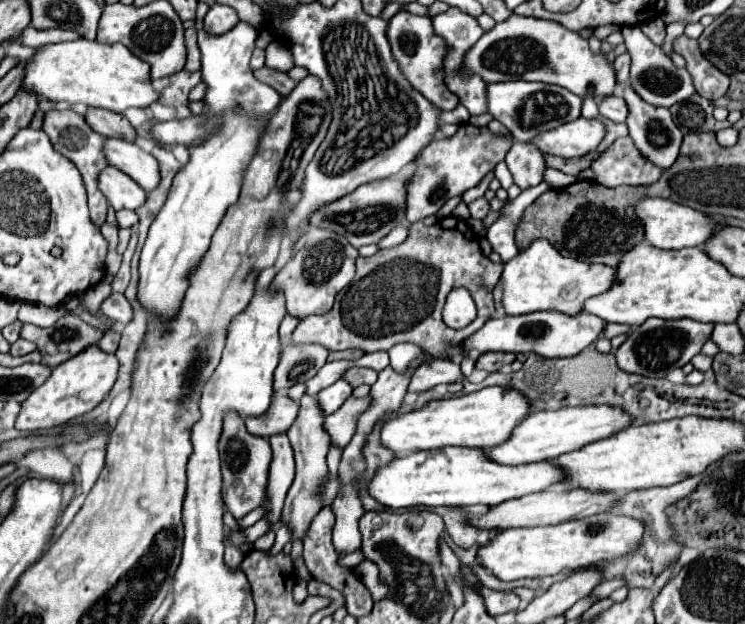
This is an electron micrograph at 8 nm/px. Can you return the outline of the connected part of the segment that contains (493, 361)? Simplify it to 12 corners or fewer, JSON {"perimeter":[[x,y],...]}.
{"perimeter":[[481,353],[475,367],[493,373],[513,363],[513,353]]}

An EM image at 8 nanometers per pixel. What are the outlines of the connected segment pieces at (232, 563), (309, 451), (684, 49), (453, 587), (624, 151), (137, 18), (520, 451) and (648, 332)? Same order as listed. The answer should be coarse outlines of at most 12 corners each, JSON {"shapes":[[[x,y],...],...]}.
{"shapes":[[[233,545],[225,547],[224,559],[228,567],[236,569],[244,553]],[[303,395],[287,437],[297,475],[281,525],[303,541],[327,479],[325,415]],[[681,35],[673,49],[685,57],[700,96],[715,101],[729,77],[701,55],[695,39]],[[455,579],[446,580],[455,608],[464,603],[462,588]],[[629,137],[609,147],[609,183],[649,185],[661,171]],[[171,3],[107,5],[99,43],[123,43],[151,79],[185,67]],[[609,405],[537,411],[485,455],[547,461],[605,439],[631,417]],[[647,319],[615,357],[623,371],[665,377],[713,333],[695,319]]]}

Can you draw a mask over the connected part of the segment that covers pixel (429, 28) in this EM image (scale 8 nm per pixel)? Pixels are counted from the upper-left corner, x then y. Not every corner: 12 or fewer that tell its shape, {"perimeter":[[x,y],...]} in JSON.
{"perimeter":[[399,11],[387,29],[411,85],[451,111],[459,97],[437,71],[449,45],[429,17]]}

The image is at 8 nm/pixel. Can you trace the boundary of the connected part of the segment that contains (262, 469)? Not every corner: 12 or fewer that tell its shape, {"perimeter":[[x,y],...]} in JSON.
{"perimeter":[[227,411],[219,439],[223,501],[243,519],[265,501],[267,439]]}

